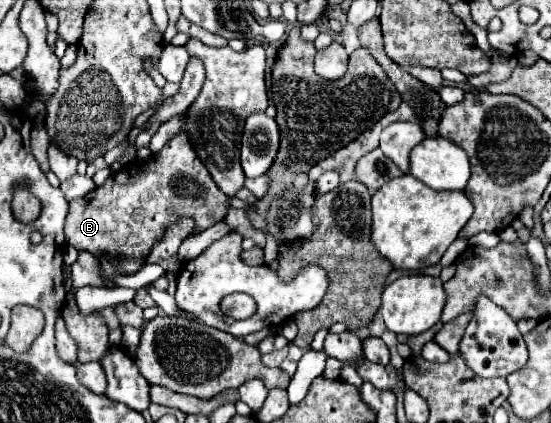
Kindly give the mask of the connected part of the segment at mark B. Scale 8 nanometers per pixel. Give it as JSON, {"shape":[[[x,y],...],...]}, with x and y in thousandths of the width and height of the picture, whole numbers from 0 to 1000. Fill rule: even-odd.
{"shape":[[[323,312],[312,331],[298,340],[298,350],[272,378],[243,378],[240,388],[218,397],[214,407],[200,411],[200,421],[181,440],[160,454],[152,468],[131,473],[125,480],[125,501],[118,518],[116,553],[120,574],[134,582],[138,591],[156,591],[171,600],[174,610],[181,605],[203,605],[203,610],[221,610],[218,615],[218,643],[236,652],[250,643],[261,629],[265,605],[272,600],[276,582],[298,558],[301,539],[330,515],[348,515],[352,520],[352,544],[348,548],[367,548],[381,539],[385,530],[407,520],[417,492],[417,468],[407,463],[407,454],[392,440],[385,426],[381,407],[359,374],[345,322],[338,312]]]}

